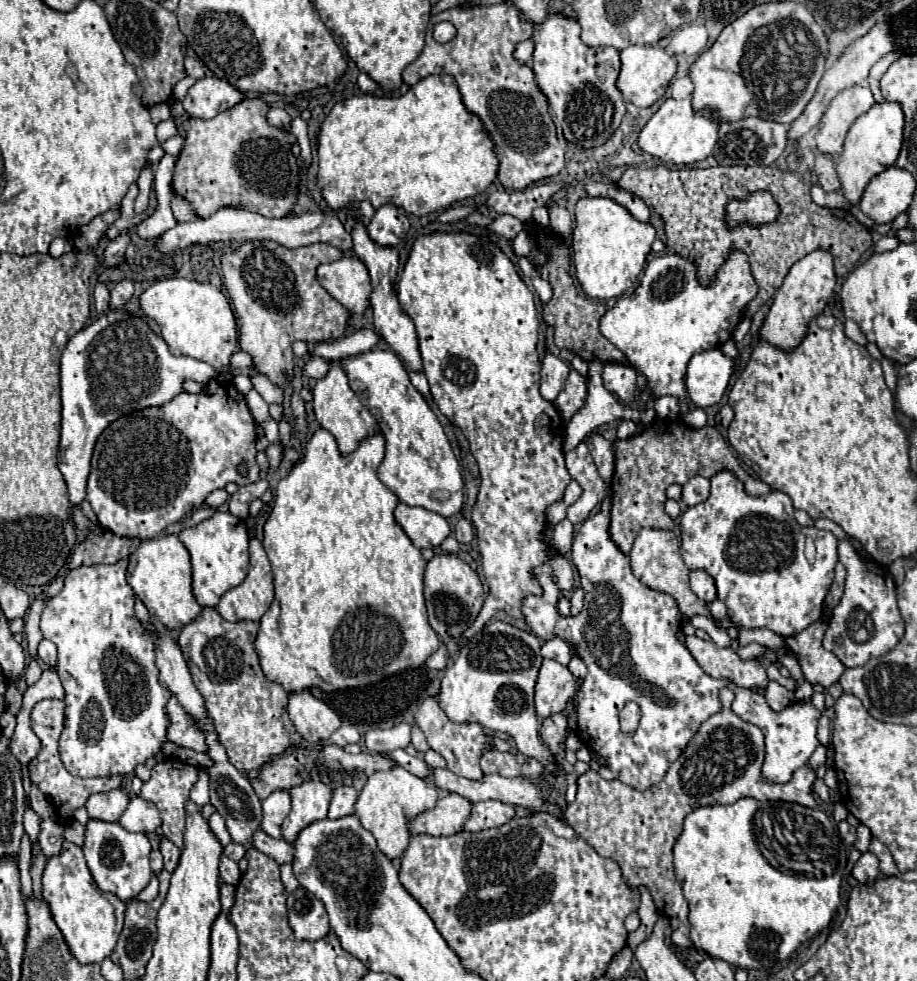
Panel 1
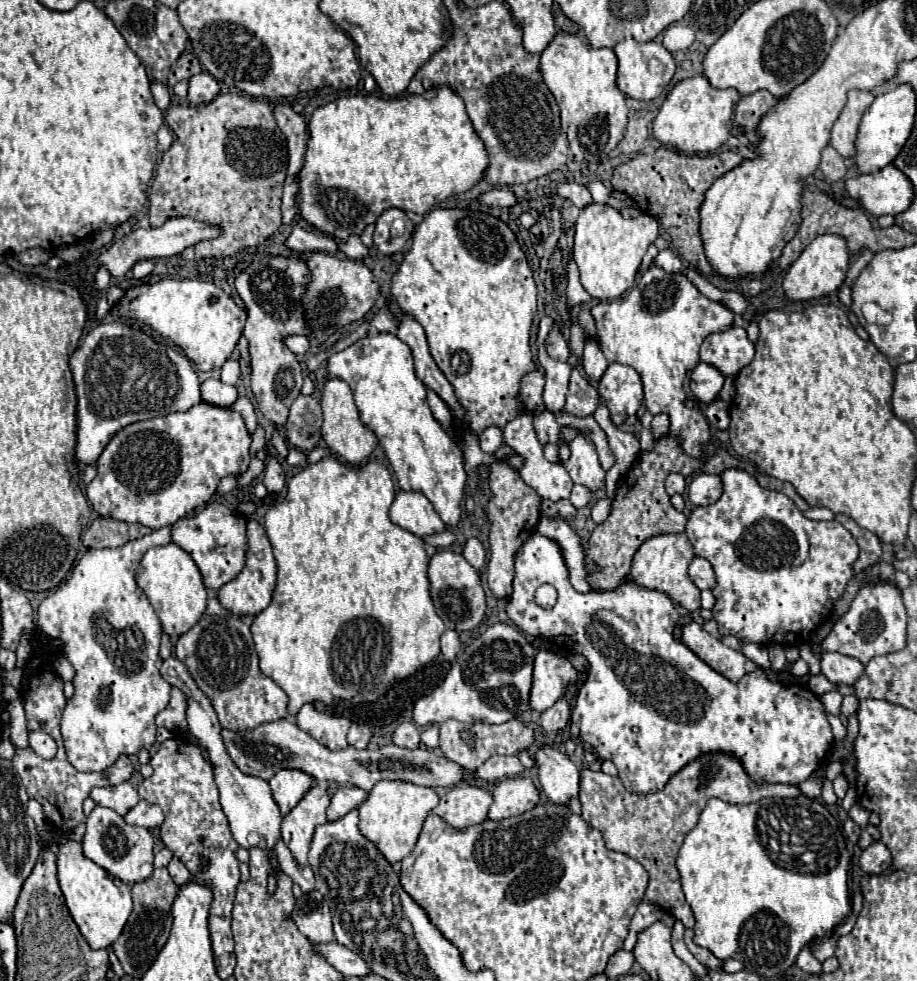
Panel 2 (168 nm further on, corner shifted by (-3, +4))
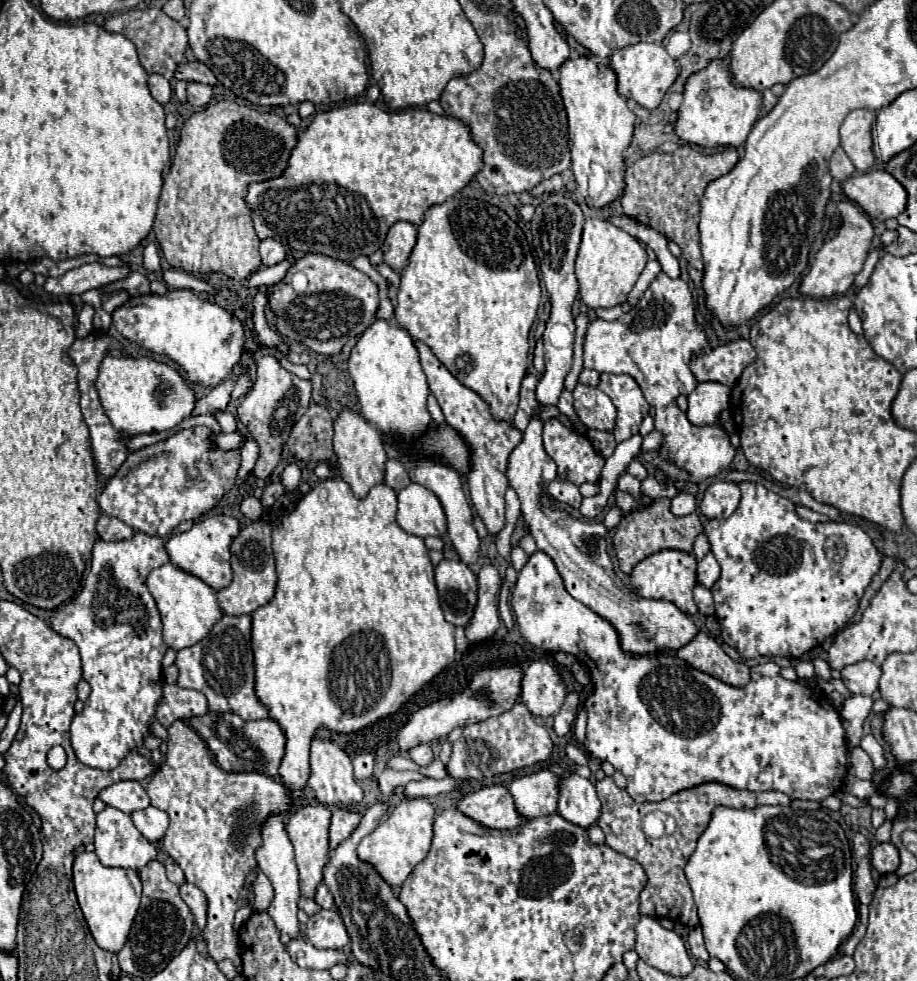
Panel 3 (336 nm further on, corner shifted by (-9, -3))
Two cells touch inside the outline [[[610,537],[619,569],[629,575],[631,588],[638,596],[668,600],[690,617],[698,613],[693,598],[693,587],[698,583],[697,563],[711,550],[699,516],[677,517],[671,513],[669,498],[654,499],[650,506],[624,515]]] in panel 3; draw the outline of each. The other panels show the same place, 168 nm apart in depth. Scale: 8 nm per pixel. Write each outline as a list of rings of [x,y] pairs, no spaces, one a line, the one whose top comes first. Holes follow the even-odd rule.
[[[659,498],[654,499],[650,506],[640,507],[624,515],[610,537],[617,554],[619,569],[625,574],[630,574],[636,564],[660,550],[673,549],[691,553],[695,539],[703,531],[704,524],[699,516],[692,514],[677,517],[671,513],[670,499]]]
[[[701,532],[695,539],[692,552],[666,549],[660,550],[641,560],[633,567],[629,575],[631,588],[640,597],[653,600],[668,600],[675,604],[684,614],[693,616],[698,608],[693,598],[693,587],[698,583],[696,577],[697,563],[711,550],[707,534]]]

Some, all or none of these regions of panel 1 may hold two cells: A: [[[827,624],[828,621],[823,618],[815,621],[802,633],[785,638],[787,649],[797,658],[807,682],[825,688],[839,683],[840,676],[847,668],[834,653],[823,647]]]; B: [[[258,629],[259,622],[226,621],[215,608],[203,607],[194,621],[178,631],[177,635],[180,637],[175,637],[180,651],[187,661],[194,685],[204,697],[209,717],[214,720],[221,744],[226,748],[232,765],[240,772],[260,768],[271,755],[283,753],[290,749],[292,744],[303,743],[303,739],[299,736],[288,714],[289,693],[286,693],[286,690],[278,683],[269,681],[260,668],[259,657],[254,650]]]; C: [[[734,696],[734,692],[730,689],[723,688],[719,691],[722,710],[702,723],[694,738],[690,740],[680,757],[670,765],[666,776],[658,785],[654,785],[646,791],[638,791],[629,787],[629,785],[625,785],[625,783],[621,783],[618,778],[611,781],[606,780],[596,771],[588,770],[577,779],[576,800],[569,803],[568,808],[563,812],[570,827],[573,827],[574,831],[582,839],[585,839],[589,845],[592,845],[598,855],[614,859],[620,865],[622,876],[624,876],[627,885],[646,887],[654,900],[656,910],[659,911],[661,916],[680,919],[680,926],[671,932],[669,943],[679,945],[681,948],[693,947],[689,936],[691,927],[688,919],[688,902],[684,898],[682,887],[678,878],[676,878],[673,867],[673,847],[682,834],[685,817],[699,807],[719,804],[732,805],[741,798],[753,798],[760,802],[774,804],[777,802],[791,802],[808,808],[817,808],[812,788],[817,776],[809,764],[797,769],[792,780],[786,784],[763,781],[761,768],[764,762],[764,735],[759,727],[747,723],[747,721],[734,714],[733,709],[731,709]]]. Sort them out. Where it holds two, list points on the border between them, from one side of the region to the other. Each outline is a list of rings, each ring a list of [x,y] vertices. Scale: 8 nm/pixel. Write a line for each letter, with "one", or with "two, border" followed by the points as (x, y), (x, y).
A: one
B: one
C: one

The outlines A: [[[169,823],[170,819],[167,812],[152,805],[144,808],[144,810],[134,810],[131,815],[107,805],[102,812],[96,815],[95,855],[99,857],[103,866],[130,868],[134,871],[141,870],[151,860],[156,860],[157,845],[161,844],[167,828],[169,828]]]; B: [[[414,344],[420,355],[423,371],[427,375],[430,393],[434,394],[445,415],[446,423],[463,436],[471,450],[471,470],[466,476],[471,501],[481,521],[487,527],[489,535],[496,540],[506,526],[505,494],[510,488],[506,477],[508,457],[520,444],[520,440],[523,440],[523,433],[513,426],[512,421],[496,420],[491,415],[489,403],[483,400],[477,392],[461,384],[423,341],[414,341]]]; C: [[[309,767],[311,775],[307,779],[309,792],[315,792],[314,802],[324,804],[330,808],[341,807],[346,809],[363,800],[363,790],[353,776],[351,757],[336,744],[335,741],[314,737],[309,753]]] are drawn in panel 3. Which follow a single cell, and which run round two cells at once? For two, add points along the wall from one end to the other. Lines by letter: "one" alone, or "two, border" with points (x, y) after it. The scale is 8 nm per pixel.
A: two, border (130, 815), (132, 823), (151, 842), (157, 844)
B: one
C: one

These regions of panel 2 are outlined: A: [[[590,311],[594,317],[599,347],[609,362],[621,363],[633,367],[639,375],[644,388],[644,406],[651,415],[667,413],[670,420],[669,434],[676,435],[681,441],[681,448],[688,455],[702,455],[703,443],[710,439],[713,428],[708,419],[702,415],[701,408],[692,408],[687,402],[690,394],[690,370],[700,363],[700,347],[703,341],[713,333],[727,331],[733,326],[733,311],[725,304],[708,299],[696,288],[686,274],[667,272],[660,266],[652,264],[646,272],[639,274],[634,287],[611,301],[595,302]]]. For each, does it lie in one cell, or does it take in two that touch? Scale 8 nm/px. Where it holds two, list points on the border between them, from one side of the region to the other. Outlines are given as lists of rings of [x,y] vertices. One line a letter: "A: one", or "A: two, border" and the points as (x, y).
A: one

